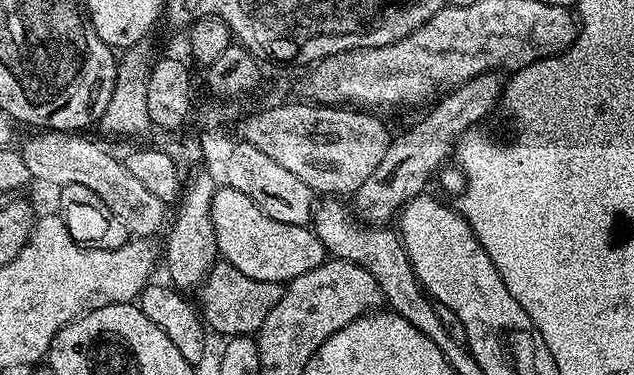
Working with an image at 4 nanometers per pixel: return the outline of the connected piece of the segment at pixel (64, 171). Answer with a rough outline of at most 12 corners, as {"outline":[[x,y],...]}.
{"outline":[[79,133],[22,144],[32,180],[85,185],[131,237],[168,218],[126,162]]}

